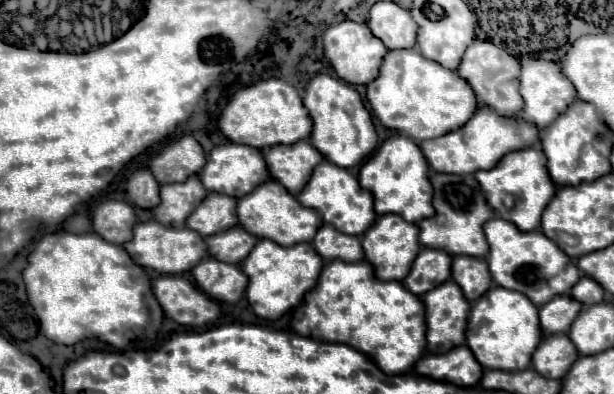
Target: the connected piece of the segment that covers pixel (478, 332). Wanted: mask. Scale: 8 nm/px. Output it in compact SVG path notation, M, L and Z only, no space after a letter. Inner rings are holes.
M489 288L471 306L465 344L471 348L475 360L489 370L525 370L531 366L531 354L541 342L537 306L519 292L507 288Z

